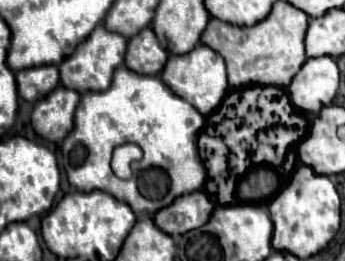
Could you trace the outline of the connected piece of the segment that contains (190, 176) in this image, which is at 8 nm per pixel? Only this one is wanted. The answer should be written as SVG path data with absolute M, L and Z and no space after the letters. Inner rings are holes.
M119 66L107 90L87 92L81 96L81 102L75 110L73 130L65 136L61 146L67 178L71 186L75 186L79 192L103 190L115 196L117 200L127 202L135 214L155 214L159 208L171 204L171 200L175 200L177 196L203 188L203 180L207 174L195 148L195 140L203 124L205 118L197 112L197 108L187 104L183 98L175 96L163 84L163 80L159 80L159 76L139 76L137 72L131 72L127 66ZM127 142L141 146L141 168L157 166L169 174L171 188L163 200L143 198L137 190L135 178L121 180L113 174L109 166L111 152L115 146Z

